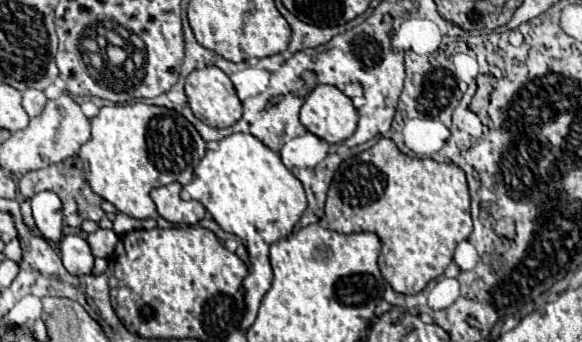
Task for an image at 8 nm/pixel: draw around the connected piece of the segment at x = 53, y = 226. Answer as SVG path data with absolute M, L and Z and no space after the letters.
M41 191L31 199L33 219L41 235L49 243L57 243L61 239L63 215L61 215L61 199L51 191Z

